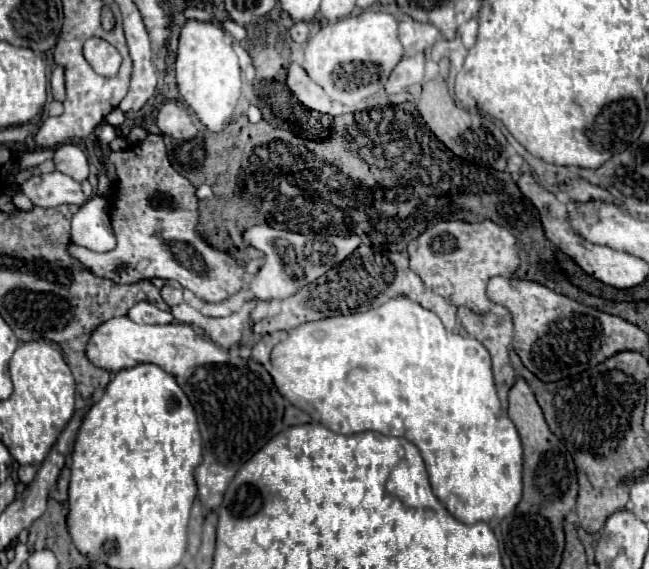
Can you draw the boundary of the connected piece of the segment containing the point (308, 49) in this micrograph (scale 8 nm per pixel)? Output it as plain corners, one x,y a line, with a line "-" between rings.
365,10
359,16
349,16
319,28
305,46
303,68
333,100
357,104
385,86
401,56
403,46
397,36
397,20
385,12

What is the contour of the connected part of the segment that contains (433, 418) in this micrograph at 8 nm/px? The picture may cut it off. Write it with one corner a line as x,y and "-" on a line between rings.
393,298
393,300
385,302
383,306
367,310
367,312
349,314
349,316
333,316
333,318
323,318
323,320
301,324
297,328
293,328
289,332
289,336
271,350
271,368
273,368
271,376
273,376
273,382
279,390
279,394
283,398
287,398
293,406
307,412
315,422
323,424
325,428
331,428
333,432
339,432
339,434
345,434
345,436
373,430
373,432
381,432
385,436
407,438
411,444
415,444
421,452
425,466
427,466
429,482
431,482
435,496
457,520
461,520
465,524
489,522
493,518
501,520
505,516
511,516
511,512
519,504
519,500
521,500
523,450
521,450
521,440
519,440
515,424
509,420
509,416
501,414
499,396
497,396
497,390
495,390
495,384
493,384
491,356
489,356
487,348
479,340
475,340
473,336
451,334
449,330
445,330
441,320
437,318
437,314
433,314
431,310
425,310
419,302
415,302
411,298

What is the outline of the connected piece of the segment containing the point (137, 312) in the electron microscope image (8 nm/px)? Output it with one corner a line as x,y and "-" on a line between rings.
149,302
135,304
127,316
137,324
171,324
173,322
171,312
163,312

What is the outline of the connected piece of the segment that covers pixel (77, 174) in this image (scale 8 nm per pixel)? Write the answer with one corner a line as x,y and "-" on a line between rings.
61,144
55,148
55,166
59,172
83,182
89,176
89,164
85,152
75,144

